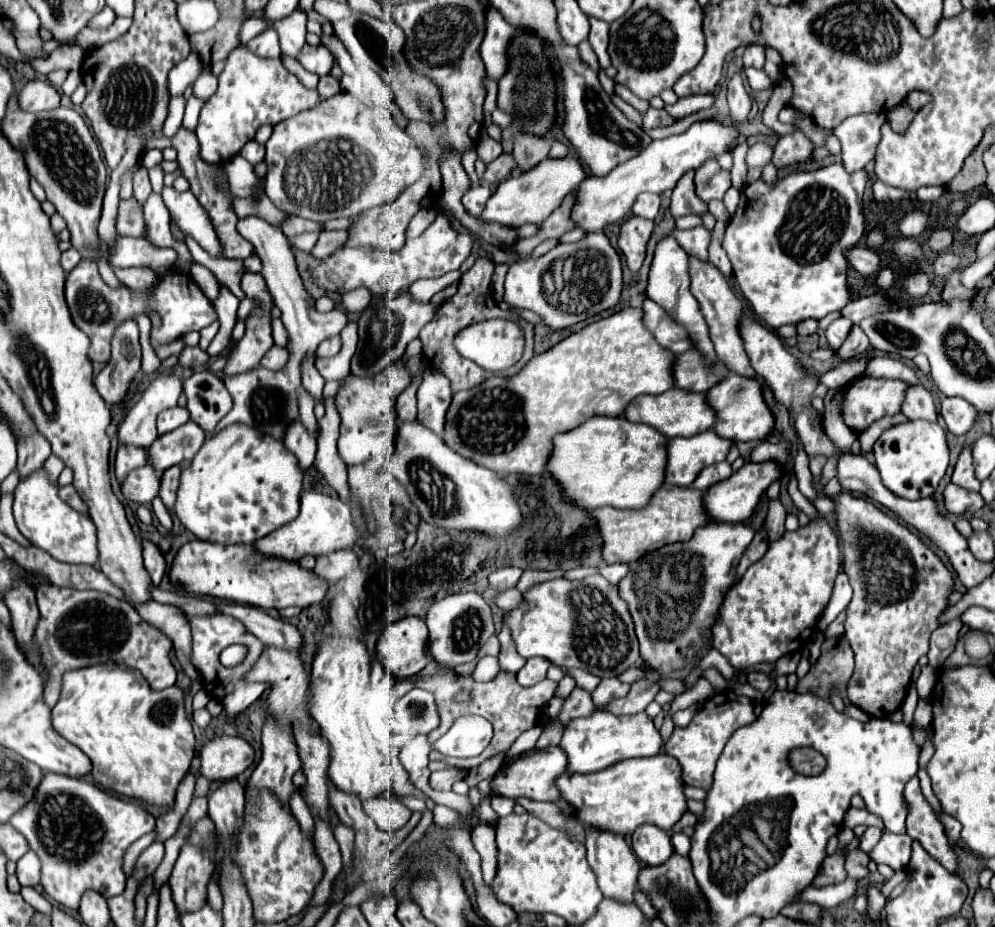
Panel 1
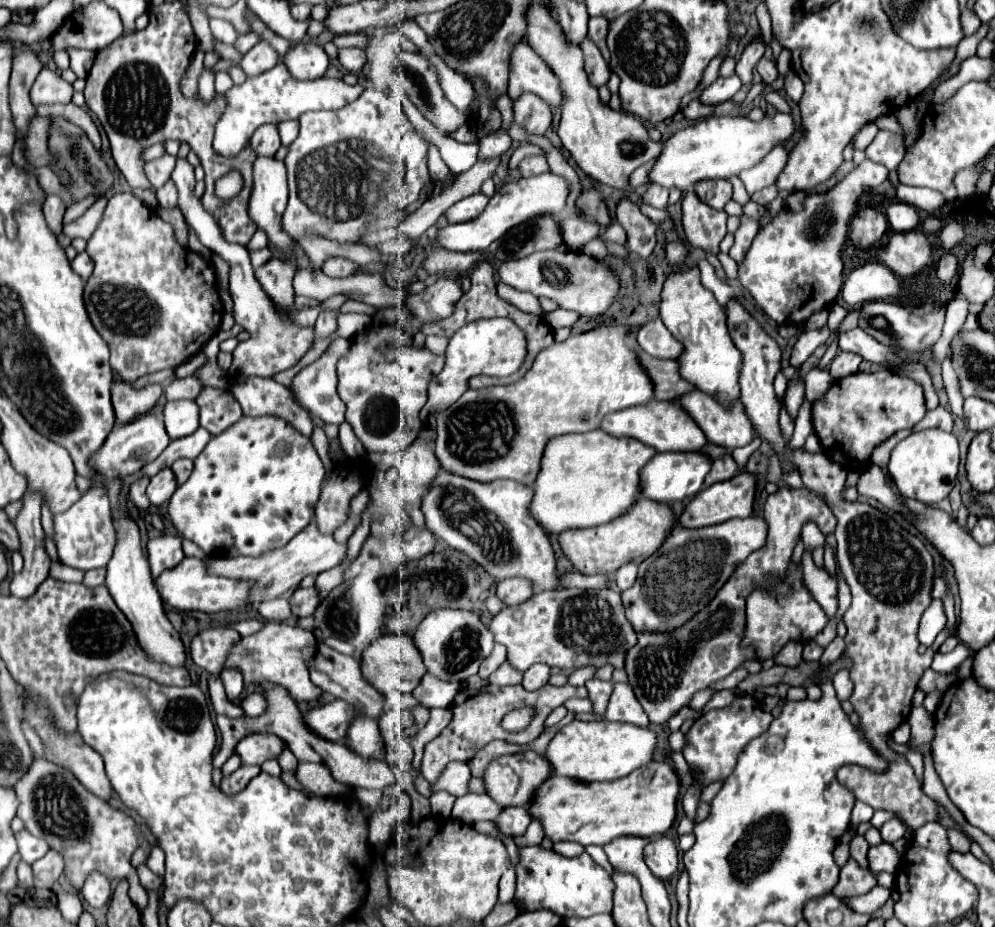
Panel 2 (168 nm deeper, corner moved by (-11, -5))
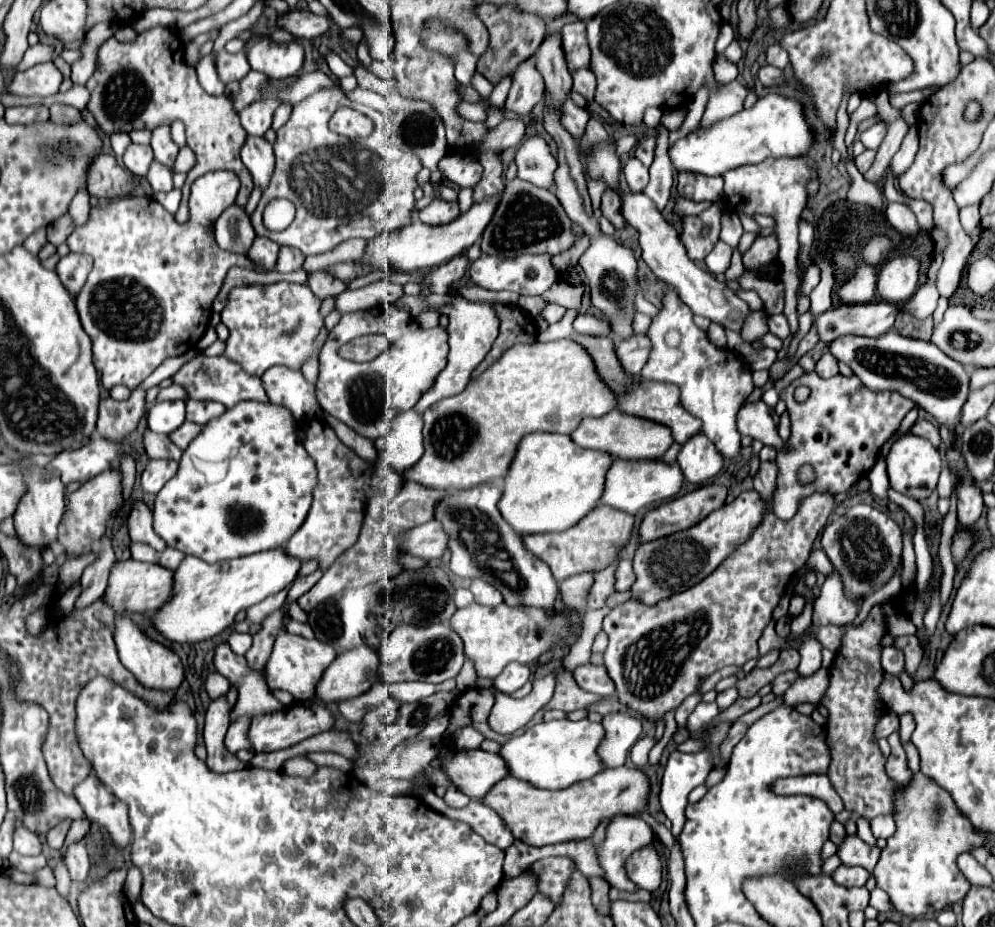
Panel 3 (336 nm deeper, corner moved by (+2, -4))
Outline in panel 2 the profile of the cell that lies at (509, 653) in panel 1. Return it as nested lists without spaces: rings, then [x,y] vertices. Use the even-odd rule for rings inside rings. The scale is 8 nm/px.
[[[502,664],[494,674],[490,674],[488,682],[490,684],[496,684],[496,686],[506,686],[506,684],[520,684],[522,680],[522,674],[514,668],[510,668],[510,664]]]

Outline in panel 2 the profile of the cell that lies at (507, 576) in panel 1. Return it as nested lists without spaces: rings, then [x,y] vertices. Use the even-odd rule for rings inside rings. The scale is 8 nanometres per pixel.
[[[508,578],[508,580],[496,582],[496,596],[498,596],[506,606],[516,606],[516,604],[528,600],[532,594],[534,594],[534,592],[532,592],[532,586],[528,584],[528,580]]]

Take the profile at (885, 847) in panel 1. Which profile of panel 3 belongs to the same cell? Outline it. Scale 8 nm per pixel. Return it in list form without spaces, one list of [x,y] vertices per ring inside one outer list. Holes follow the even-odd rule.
[[[849,835],[847,841],[841,843],[837,855],[843,861],[843,865],[847,865],[847,867],[863,867],[863,869],[867,869],[871,873],[873,867],[877,865],[877,861],[879,861],[881,849],[877,845],[871,847],[871,845],[863,843],[857,835]]]

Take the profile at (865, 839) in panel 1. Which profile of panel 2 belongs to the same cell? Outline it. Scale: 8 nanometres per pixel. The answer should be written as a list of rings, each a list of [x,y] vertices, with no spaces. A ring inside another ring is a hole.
[[[898,818],[888,820],[888,822],[880,828],[884,842],[894,842],[894,840],[898,840],[898,838],[904,838],[904,836],[906,836],[906,830],[908,830],[906,824],[900,822]]]

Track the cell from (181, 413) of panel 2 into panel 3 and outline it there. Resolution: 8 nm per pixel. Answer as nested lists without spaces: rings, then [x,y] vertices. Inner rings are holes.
[[[157,401],[147,411],[147,423],[153,433],[169,435],[185,423],[183,401]]]

